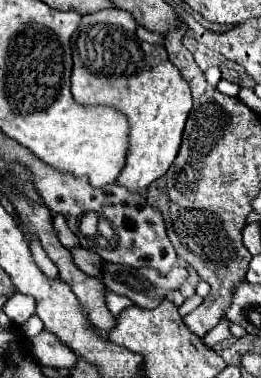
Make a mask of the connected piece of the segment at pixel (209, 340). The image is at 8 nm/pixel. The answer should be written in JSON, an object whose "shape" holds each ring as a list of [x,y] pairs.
{"shape":[[[223,316],[223,318],[221,318],[221,322],[219,322],[219,324],[209,332],[209,334],[205,334],[205,338],[203,338],[203,340],[205,340],[205,344],[207,344],[207,346],[215,346],[217,342],[227,340],[227,338],[231,336],[229,326],[231,326],[231,322]]]}

